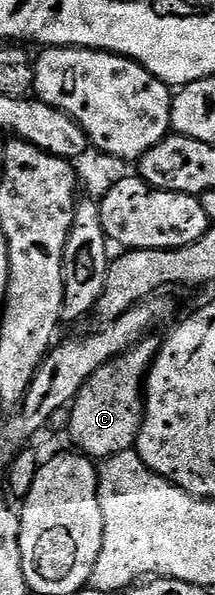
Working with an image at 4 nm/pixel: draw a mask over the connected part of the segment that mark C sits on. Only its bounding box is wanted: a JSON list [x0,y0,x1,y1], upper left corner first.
[66,339,160,459]

